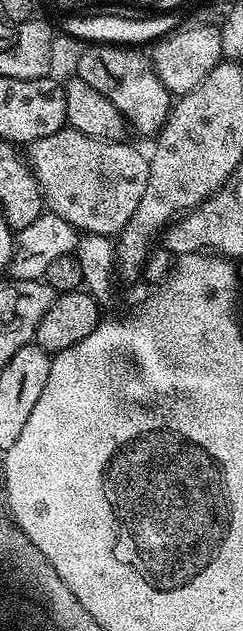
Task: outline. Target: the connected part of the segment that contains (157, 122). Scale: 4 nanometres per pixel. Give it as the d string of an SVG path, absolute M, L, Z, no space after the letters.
M94 43L85 49L77 60L75 75L106 96L121 111L122 117L133 123L135 131L150 137L159 133L171 111L171 93L157 77L152 59L133 46Z

